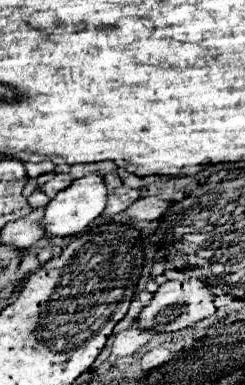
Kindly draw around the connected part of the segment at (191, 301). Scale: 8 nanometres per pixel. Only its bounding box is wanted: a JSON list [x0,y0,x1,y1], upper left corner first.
[135,278,215,334]

